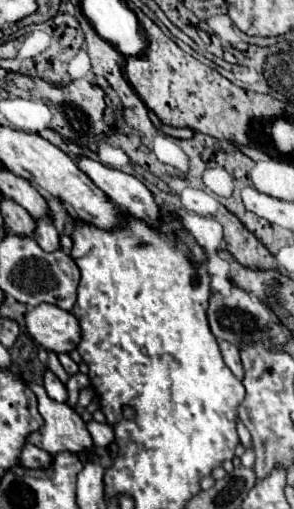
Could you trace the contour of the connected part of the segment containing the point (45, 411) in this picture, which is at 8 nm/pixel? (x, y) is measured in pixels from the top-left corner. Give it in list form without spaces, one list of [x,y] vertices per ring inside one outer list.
[[[25,382],[25,386],[29,386],[35,392],[39,402],[39,414],[43,418],[43,426],[29,434],[27,442],[35,444],[37,448],[49,454],[59,454],[67,450],[79,454],[81,460],[85,460],[83,450],[93,446],[93,440],[81,416],[67,404],[53,402],[43,386],[33,382]]]

